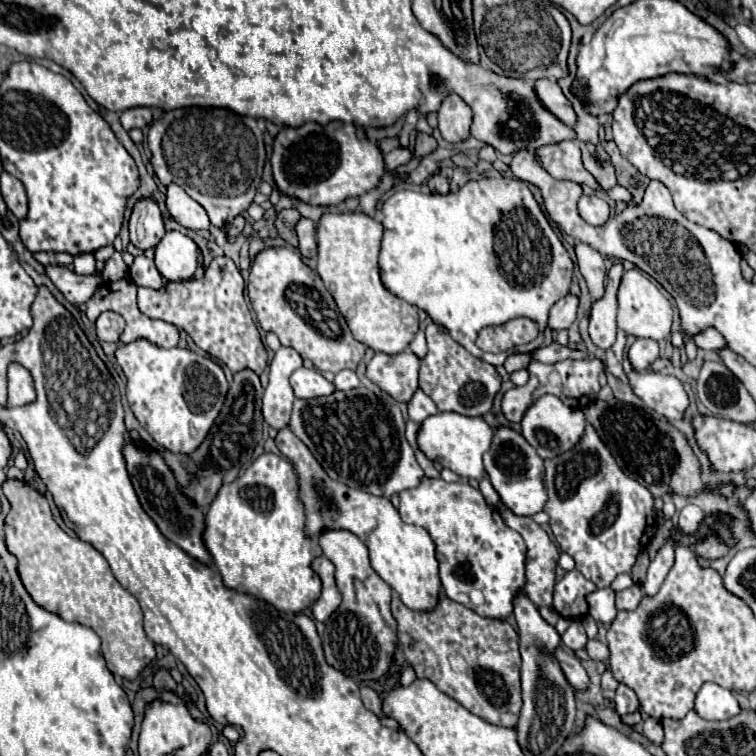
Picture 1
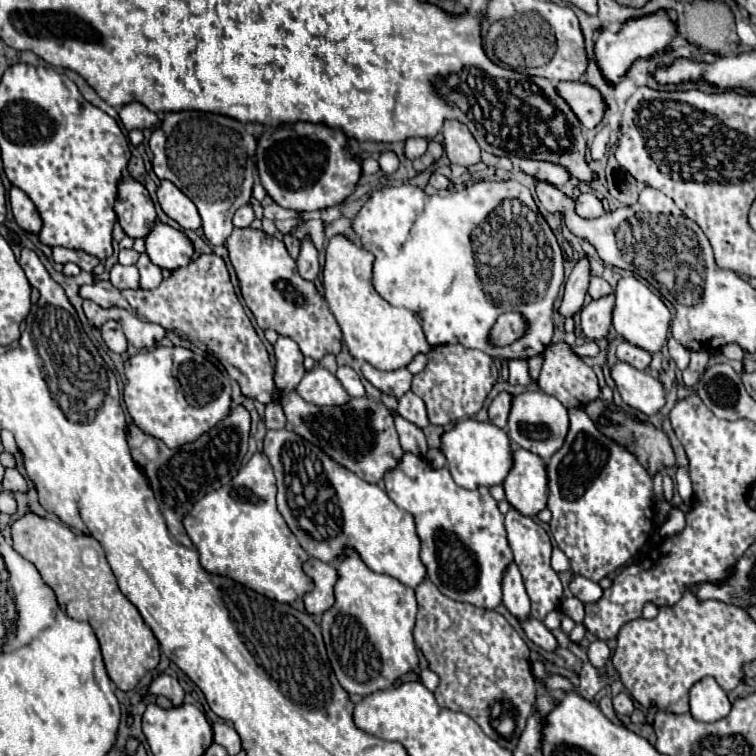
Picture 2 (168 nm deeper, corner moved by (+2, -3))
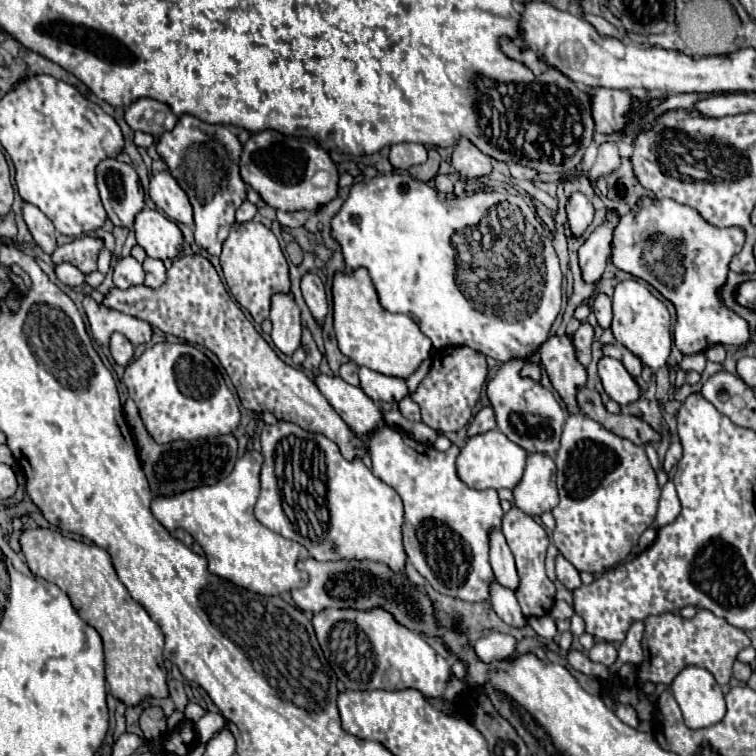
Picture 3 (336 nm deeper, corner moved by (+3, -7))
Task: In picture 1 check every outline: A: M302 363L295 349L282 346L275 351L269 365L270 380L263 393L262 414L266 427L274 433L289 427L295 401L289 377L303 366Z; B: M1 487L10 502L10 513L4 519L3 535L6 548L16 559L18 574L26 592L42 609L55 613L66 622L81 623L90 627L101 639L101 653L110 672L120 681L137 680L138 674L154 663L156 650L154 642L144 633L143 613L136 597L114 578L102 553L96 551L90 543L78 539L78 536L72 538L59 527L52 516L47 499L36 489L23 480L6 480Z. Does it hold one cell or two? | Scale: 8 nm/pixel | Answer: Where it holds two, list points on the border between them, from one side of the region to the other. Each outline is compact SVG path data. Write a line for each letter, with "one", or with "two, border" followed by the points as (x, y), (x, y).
A: one
B: one

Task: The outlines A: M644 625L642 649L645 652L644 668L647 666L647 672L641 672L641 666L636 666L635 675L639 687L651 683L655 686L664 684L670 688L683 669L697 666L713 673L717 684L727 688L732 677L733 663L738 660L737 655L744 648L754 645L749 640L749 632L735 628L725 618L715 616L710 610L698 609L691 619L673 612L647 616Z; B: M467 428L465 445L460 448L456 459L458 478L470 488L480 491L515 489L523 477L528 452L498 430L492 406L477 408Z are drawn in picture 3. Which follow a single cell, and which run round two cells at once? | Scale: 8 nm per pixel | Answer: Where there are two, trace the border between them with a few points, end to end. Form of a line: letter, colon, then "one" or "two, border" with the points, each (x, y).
A: one
B: two, border (497, 429), (488, 429), (483, 433), (476, 433), (467, 437)

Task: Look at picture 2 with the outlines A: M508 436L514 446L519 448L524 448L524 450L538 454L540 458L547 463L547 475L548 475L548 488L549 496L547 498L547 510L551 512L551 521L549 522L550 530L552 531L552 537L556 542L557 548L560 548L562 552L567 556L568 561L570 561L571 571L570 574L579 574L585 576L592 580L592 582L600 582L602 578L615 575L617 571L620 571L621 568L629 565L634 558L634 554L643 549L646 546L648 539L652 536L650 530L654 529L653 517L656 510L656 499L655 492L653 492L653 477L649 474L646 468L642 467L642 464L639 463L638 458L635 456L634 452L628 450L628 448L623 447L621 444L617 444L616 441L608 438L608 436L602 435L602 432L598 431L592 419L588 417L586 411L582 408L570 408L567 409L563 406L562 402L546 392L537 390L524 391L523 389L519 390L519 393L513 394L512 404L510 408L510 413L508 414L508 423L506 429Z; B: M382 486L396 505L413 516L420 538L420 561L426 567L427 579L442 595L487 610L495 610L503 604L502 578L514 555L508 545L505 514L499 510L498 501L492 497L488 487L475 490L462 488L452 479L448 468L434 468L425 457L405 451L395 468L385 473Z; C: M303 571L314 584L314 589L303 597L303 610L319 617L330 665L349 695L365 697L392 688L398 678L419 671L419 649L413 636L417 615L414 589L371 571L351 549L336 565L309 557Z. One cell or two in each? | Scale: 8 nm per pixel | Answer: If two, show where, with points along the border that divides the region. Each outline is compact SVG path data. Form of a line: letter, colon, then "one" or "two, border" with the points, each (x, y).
A: two, border (567, 409), (568, 427), (565, 437), (560, 447), (546, 462)
B: one
C: two, border (336, 565), (338, 576), (333, 587), (333, 603), (318, 616)

